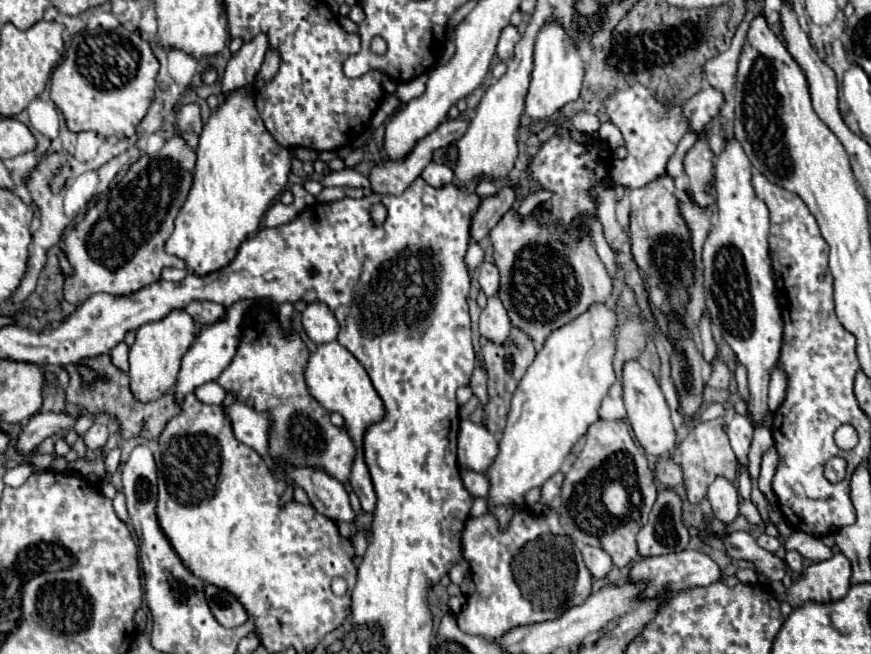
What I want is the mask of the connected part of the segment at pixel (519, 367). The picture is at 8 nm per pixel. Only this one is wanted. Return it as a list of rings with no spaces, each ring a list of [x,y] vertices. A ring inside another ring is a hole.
[[[512,327],[508,341],[504,341],[504,345],[496,345],[494,341],[486,339],[482,345],[482,355],[484,355],[484,367],[488,371],[488,403],[484,405],[484,423],[490,433],[502,433],[506,425],[508,409],[510,409],[510,399],[520,379],[524,377],[528,365],[532,363],[536,355],[536,347],[534,347],[534,341],[528,337],[528,333]]]

